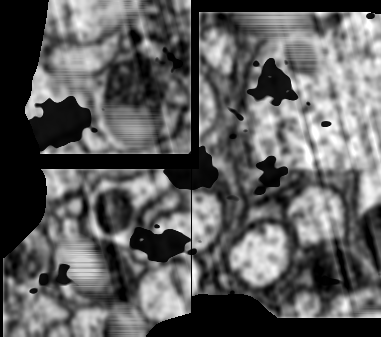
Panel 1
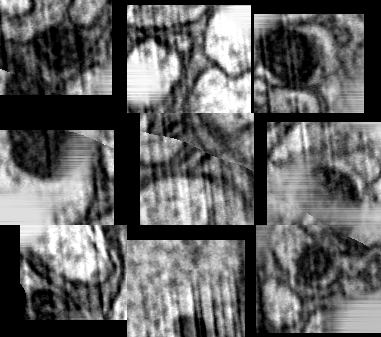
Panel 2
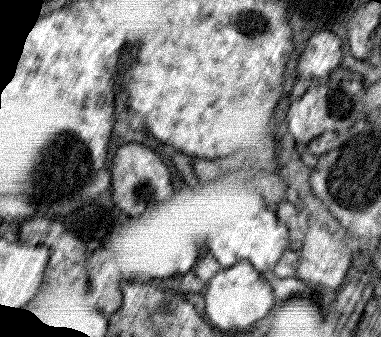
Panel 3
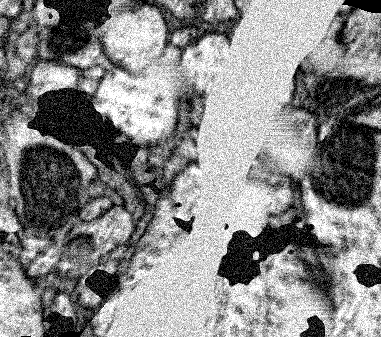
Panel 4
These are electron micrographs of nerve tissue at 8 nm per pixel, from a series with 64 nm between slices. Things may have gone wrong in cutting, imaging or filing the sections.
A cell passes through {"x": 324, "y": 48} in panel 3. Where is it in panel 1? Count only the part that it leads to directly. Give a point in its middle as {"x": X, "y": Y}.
{"x": 217, "y": 46}

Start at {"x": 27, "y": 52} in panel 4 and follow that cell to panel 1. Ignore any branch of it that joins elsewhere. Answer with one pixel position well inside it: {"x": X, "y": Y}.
{"x": 71, "y": 229}

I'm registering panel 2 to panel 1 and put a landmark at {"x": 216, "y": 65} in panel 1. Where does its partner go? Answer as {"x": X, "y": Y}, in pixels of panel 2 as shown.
{"x": 279, "y": 288}

